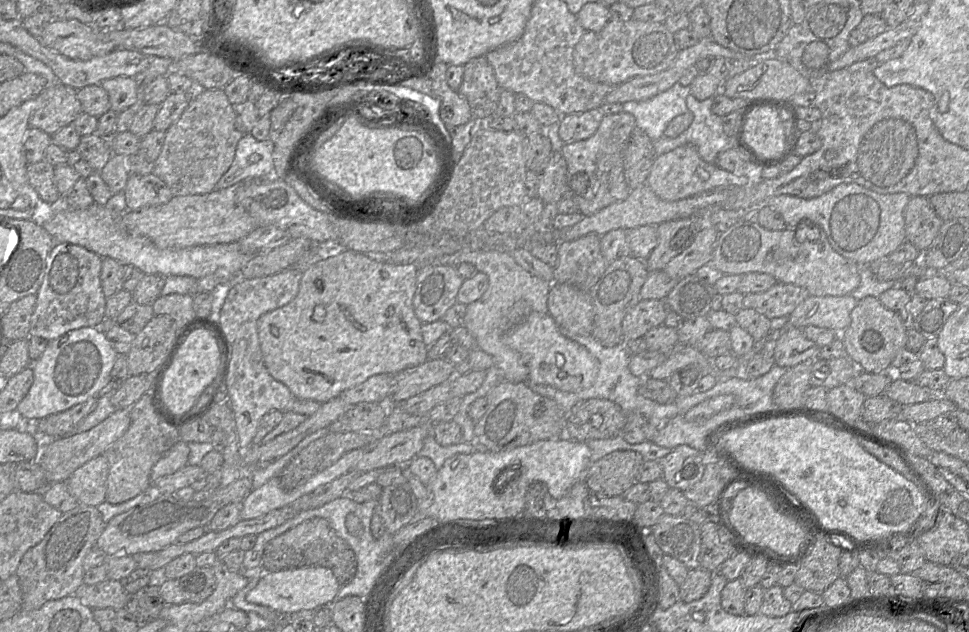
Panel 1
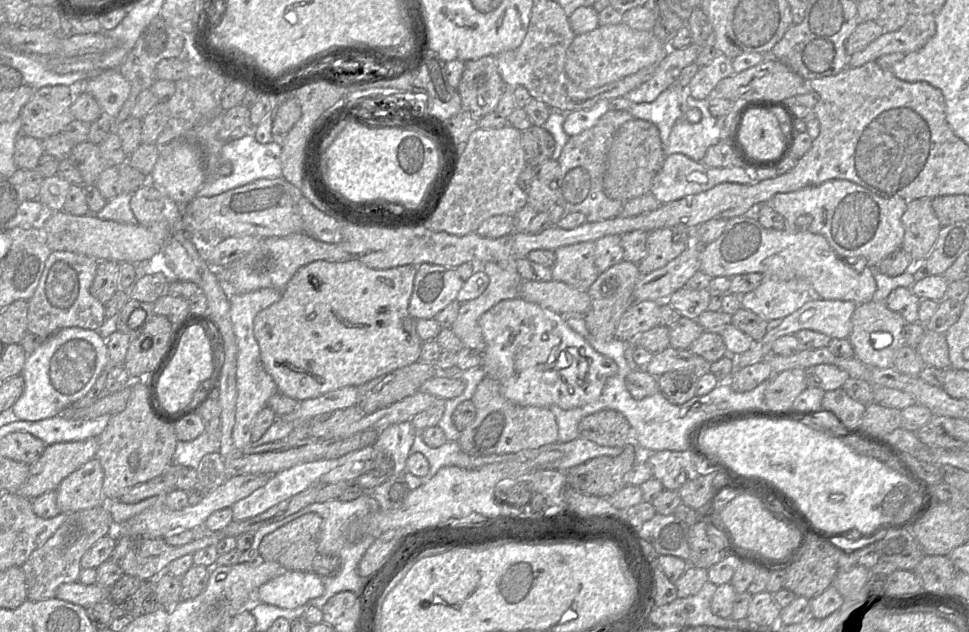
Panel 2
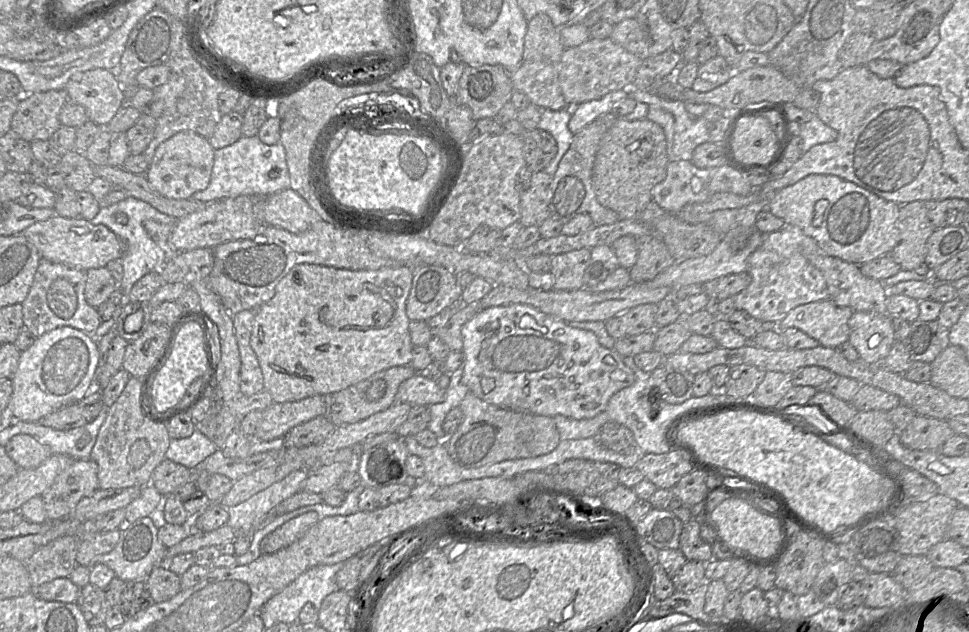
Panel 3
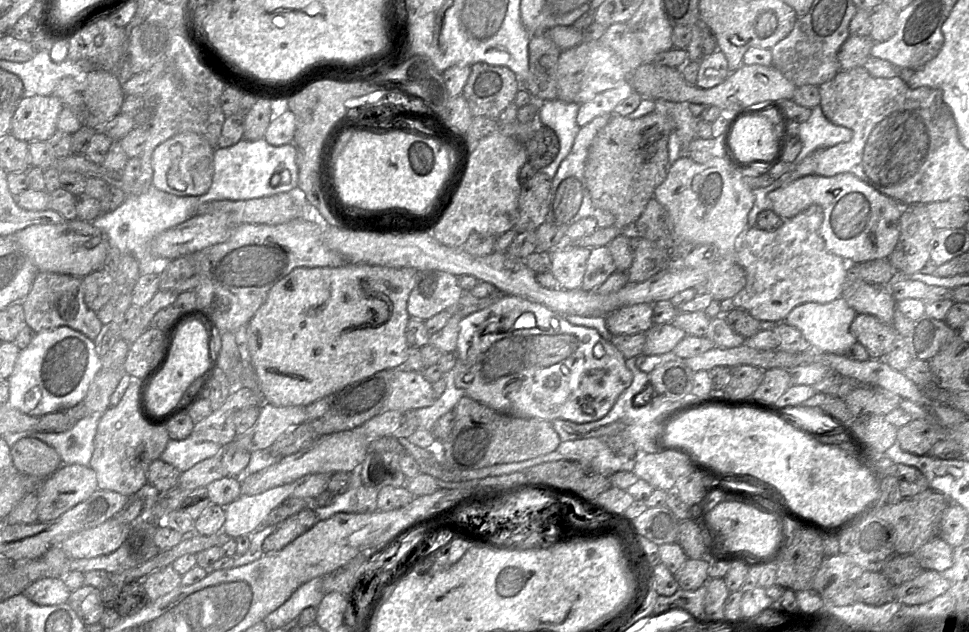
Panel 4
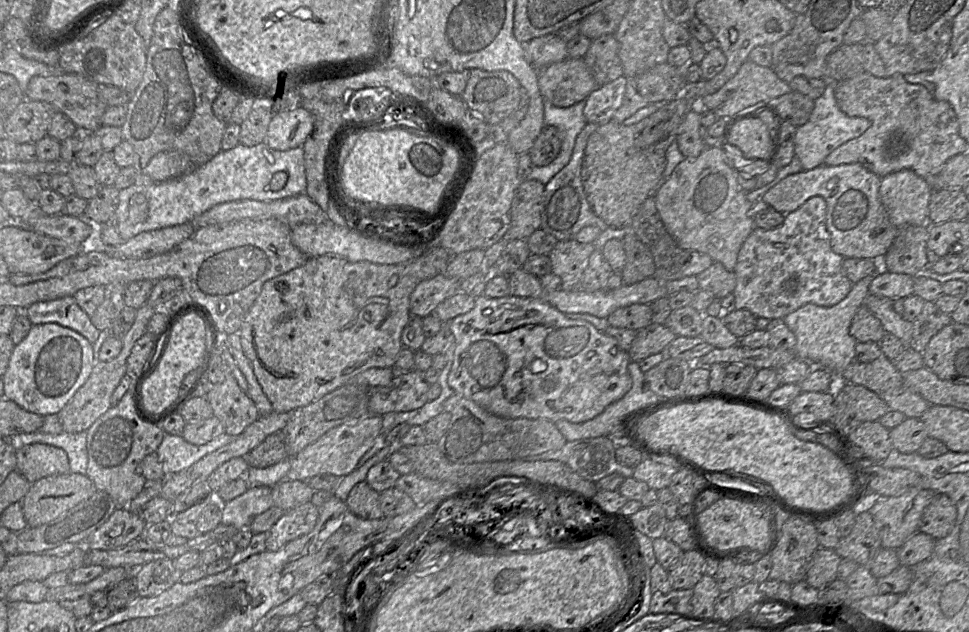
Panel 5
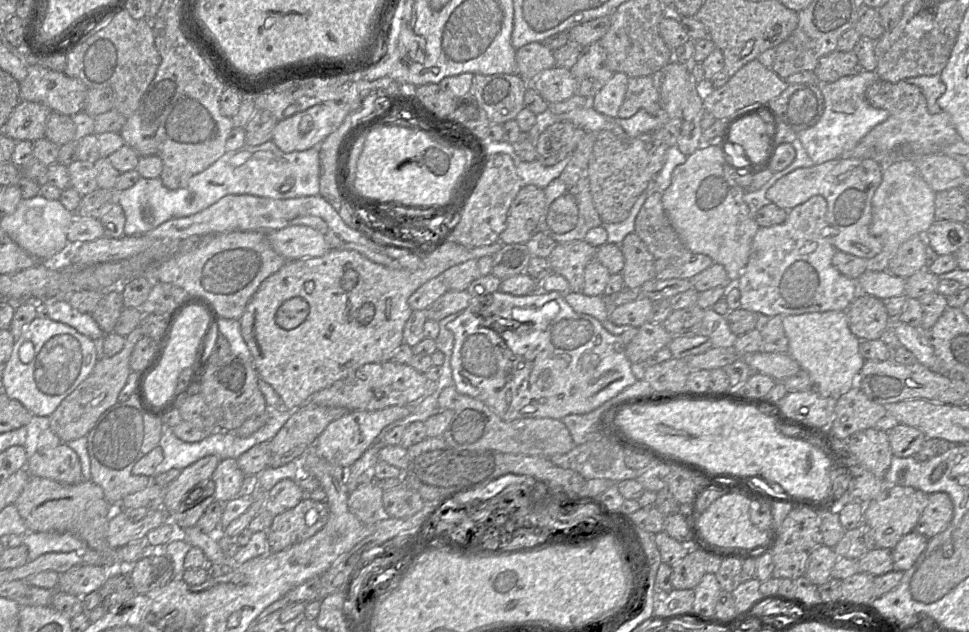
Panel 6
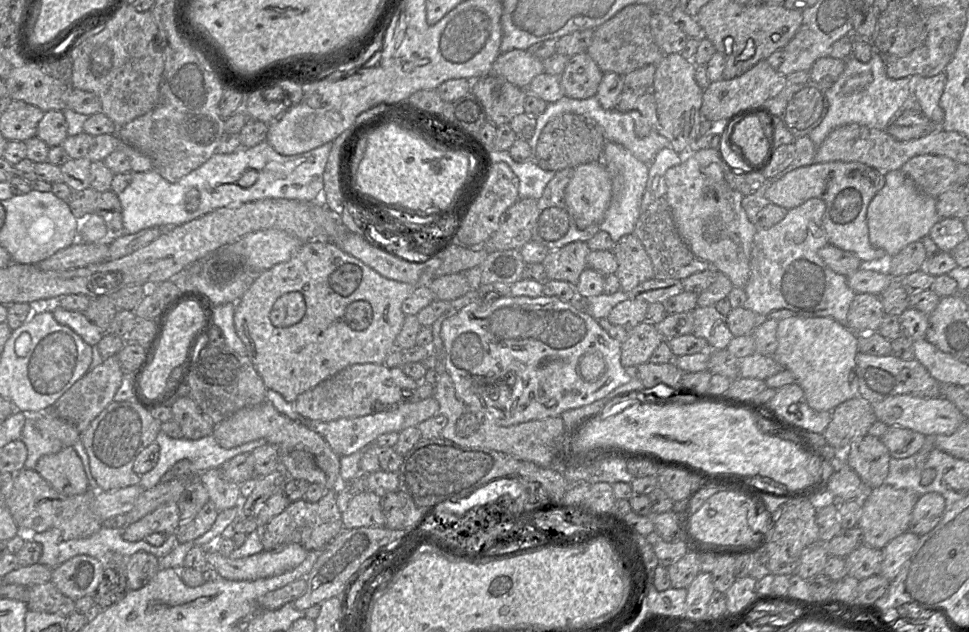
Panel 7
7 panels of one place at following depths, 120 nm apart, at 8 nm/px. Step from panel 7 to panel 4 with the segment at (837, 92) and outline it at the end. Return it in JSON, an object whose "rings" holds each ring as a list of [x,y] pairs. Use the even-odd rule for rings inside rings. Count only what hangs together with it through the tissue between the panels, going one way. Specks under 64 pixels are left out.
{"rings":[[[817,105],[811,109],[810,117],[805,122],[799,123],[798,137],[802,148],[793,164],[800,163],[817,149],[848,142],[852,135],[851,129],[831,123],[824,116],[820,105]]]}

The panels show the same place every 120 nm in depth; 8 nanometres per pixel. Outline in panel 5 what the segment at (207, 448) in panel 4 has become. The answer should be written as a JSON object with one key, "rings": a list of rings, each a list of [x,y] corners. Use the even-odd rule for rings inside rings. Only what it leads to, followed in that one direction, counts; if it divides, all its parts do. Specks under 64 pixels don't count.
{"rings":[[[225,432],[204,445],[194,445],[182,435],[165,433],[156,453],[167,477],[190,469],[206,455],[230,443],[234,437]]]}

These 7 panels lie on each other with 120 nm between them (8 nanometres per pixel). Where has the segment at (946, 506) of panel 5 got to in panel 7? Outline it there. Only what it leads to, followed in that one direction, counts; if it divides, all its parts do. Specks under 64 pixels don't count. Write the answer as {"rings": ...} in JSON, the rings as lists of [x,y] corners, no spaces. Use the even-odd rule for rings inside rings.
{"rings":[[[936,492],[925,493],[918,497],[913,508],[908,531],[922,536],[936,527],[945,510],[944,497]]]}

